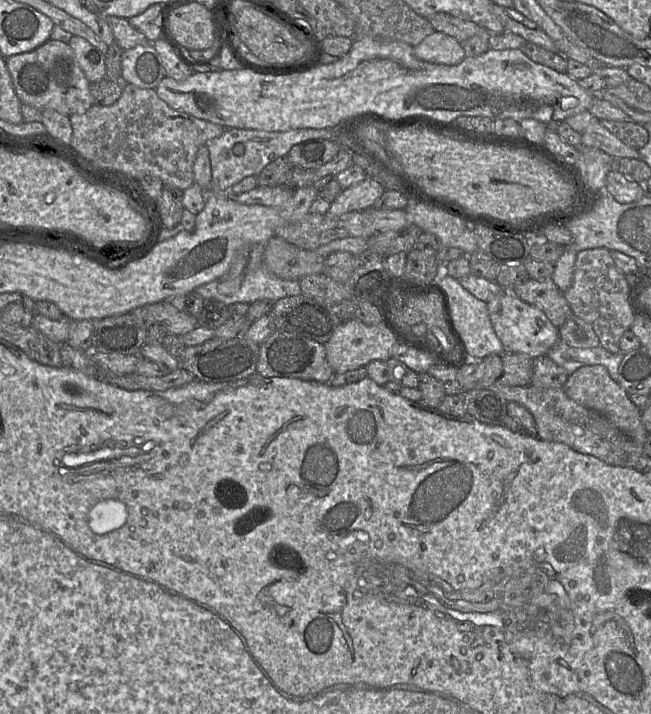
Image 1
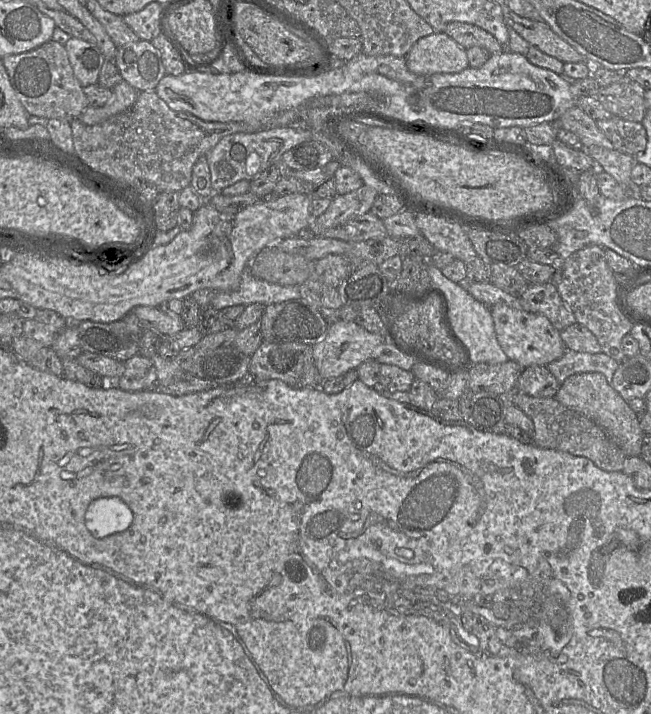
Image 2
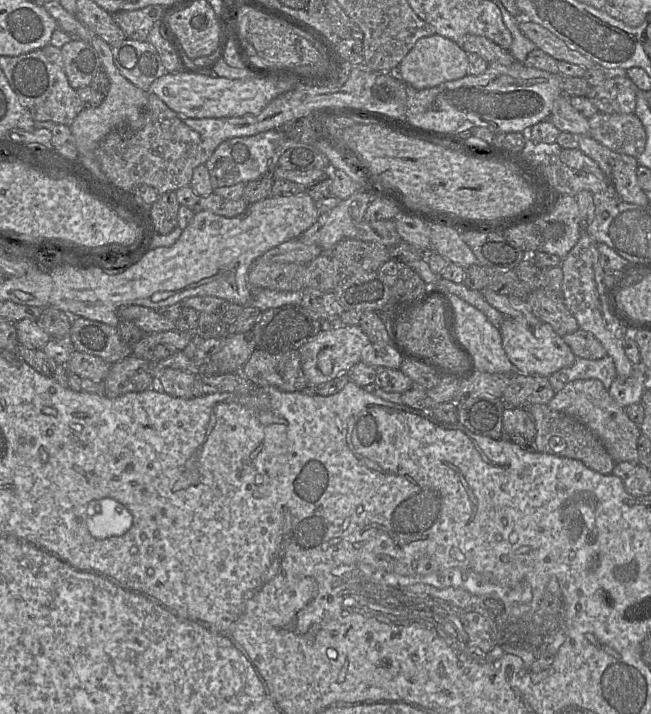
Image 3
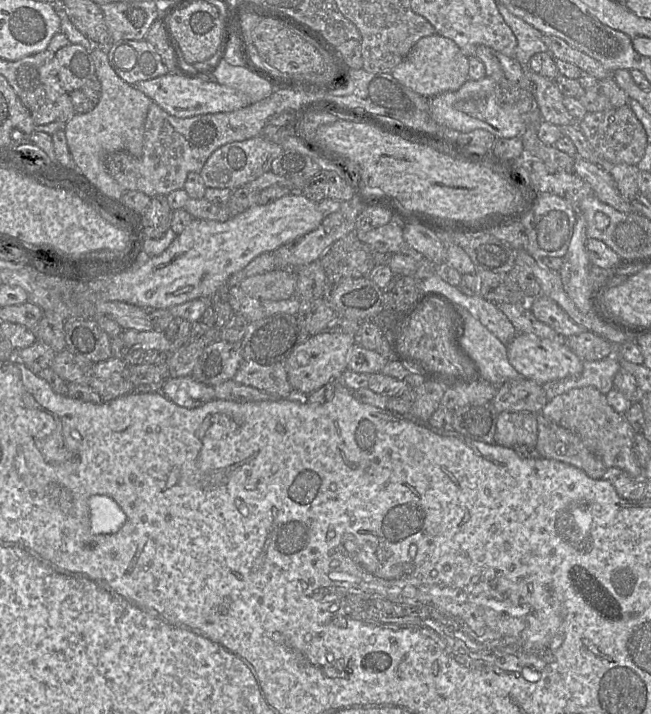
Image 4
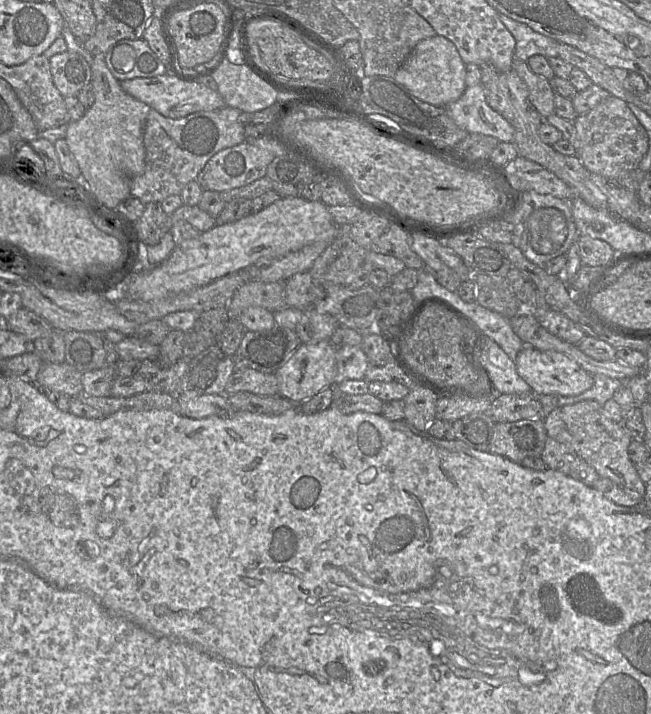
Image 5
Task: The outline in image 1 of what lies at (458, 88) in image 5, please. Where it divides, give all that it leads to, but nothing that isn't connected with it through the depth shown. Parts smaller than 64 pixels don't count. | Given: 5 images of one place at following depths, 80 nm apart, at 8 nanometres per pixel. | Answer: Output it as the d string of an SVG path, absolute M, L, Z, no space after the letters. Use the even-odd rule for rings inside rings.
M434 31L419 45L415 46L414 55L424 62L449 66L461 63L466 57L461 42L438 31Z

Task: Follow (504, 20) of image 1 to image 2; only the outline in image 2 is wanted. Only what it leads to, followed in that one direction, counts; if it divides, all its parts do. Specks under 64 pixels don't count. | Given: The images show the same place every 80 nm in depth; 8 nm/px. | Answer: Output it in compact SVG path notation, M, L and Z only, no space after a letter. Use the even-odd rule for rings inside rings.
M507 5L501 6L505 11L505 22L523 39L537 47L543 53L563 63L584 62L585 58L568 42L558 36L544 21L534 21L517 15Z

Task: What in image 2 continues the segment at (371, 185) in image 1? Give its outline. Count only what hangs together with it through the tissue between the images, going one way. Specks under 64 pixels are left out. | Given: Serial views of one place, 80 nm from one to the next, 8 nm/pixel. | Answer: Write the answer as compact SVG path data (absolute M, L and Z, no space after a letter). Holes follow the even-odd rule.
M367 185L343 195L336 195L328 209L317 218L313 218L308 229L313 234L322 235L324 230L370 212L378 192Z

